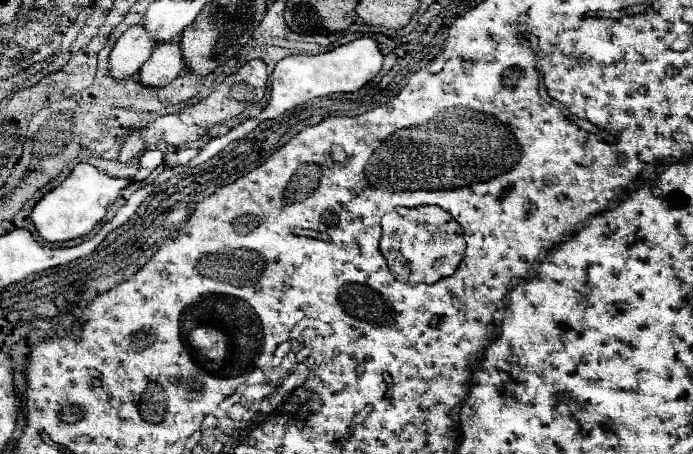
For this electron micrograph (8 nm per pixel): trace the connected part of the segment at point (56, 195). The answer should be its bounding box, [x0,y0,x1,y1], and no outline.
[32,164,130,242]

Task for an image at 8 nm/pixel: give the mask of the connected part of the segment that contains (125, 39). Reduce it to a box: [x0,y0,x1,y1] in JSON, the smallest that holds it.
[110,26,158,78]

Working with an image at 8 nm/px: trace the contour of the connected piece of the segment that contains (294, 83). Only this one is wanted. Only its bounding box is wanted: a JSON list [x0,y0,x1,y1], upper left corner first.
[256,36,384,122]

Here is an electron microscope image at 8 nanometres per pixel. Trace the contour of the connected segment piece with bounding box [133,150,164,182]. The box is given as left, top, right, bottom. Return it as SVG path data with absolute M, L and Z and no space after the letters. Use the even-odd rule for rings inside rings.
M148 150L142 154L140 158L140 166L138 166L138 173L133 178L133 181L141 182L146 179L160 164L162 164L162 152L160 150Z

